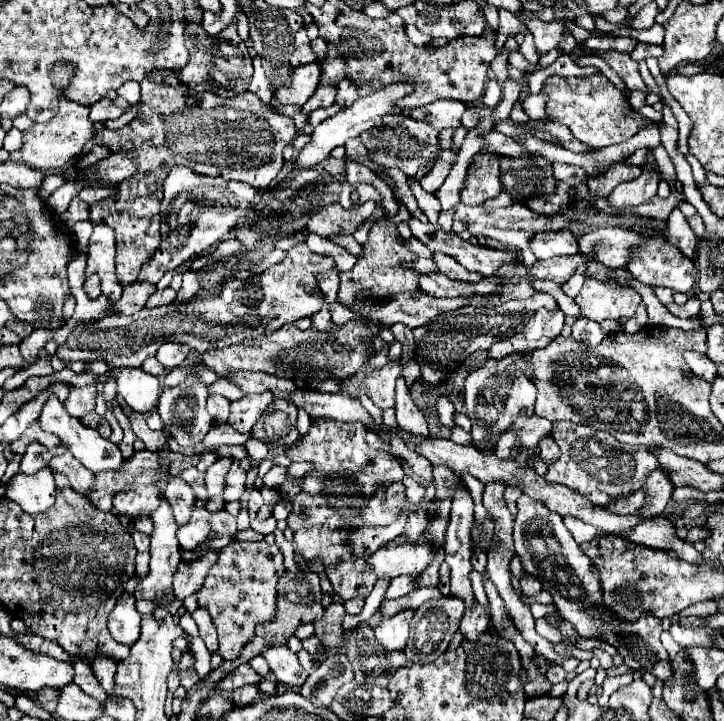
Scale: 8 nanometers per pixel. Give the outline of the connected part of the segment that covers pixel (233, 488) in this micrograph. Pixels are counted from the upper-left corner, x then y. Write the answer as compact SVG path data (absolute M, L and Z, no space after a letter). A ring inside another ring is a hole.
M237 459L233 461L233 467L227 473L227 477L225 477L225 489L223 489L225 503L237 501L241 491L243 491L243 487L245 487L245 471L235 471L235 469L239 469L239 461Z

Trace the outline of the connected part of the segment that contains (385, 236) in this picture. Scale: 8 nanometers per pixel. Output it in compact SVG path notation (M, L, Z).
M381 217L375 221L375 225L371 227L369 233L369 241L363 247L363 255L359 257L359 261L355 263L355 267L351 271L339 273L341 285L339 285L339 299L351 301L351 297L359 291L359 289L371 289L371 293L401 293L401 291L415 291L419 287L417 277L419 271L403 267L405 261L417 261L417 255L411 253L405 247L405 241L401 239L401 235L397 233L397 225L391 223L389 219Z

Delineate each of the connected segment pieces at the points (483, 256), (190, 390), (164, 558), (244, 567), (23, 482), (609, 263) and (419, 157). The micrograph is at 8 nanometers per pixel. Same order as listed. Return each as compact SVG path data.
M411 217L407 221L407 225L413 231L413 237L417 237L431 251L445 253L445 255L453 257L455 261L459 261L469 271L477 271L483 277L493 277L499 267L513 263L513 261L519 261L519 255L513 251L489 249L489 247L481 247L479 243L463 241L457 235L439 231L431 223L425 225L415 217Z
M189 373L189 377L183 383L179 383L177 387L167 387L161 393L157 411L159 411L165 427L173 433L173 437L177 439L177 443L181 447L191 447L191 445L199 443L205 437L205 433L211 429L211 415L205 409L207 395L209 395L207 385L199 379L197 373Z
M161 501L159 509L155 513L151 513L151 519L153 519L153 533L151 533L151 569L147 573L147 577L137 585L137 595L141 599L163 599L163 591L171 587L171 581L173 581L173 575L177 571L177 563L179 563L179 541L175 537L177 533L177 525L175 525L175 519L171 517L171 509L165 501Z
M233 541L219 551L217 563L209 569L203 587L197 591L197 603L199 603L199 607L209 611L213 625L217 627L217 633L219 633L219 651L217 653L223 659L237 659L241 647L253 637L255 625L269 621L273 617L273 613L275 613L275 587L277 587L277 579L283 573L285 573L283 553L277 545L267 545L265 541L259 541L259 543Z
M49 467L39 469L35 475L15 473L7 487L5 497L19 503L27 513L43 513L55 503L53 471Z
M609 227L609 229L593 229L585 235L577 237L579 253L591 255L593 259L601 261L609 269L623 267L629 257L629 247L639 243L639 233L623 227Z
M391 113L383 117L383 125L373 127L367 133L361 133L359 139L367 149L371 161L381 167L399 167L407 177L413 177L419 169L425 169L429 161L437 161L441 157L438 143L439 131L431 125L413 121L405 113Z

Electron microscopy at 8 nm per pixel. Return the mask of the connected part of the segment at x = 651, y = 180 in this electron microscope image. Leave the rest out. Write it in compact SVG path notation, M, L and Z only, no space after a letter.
M645 173L629 183L621 183L619 187L613 189L613 193L607 197L607 203L613 209L623 209L623 207L637 207L643 203L649 203L657 195L657 185L659 185L659 173Z

